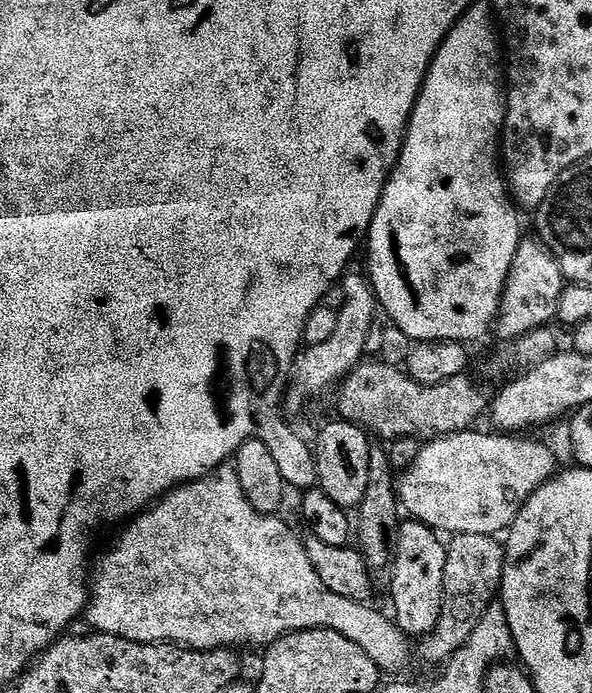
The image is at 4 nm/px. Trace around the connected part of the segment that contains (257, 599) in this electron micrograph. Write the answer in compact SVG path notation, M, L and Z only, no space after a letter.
M220 470L211 476L204 477L203 480L196 480L190 484L181 485L178 488L173 489L167 496L163 497L159 502L151 505L147 510L140 513L127 525L128 529L120 536L120 541L109 550L104 556L104 561L100 564L100 569L95 569L94 579L90 584L90 603L86 609L86 620L89 620L93 624L93 629L96 632L105 632L111 636L117 636L118 638L126 638L134 646L147 646L150 644L171 644L173 646L179 646L181 648L197 648L199 652L214 652L217 650L232 650L237 646L235 644L264 644L263 646L271 646L276 641L282 639L284 636L291 636L297 632L309 632L315 628L325 628L326 630L334 630L338 634L345 636L348 633L348 626L346 626L346 616L348 616L348 604L352 601L350 598L342 598L342 594L334 594L334 590L330 590L330 586L326 586L326 582L322 582L322 578L318 574L318 570L314 566L314 562L310 558L305 541L300 541L296 537L296 532L287 524L287 519L278 516L263 516L255 506L252 504L252 500L248 497L246 490L243 488L243 484L240 481L239 475L235 471L224 472L228 470Z

